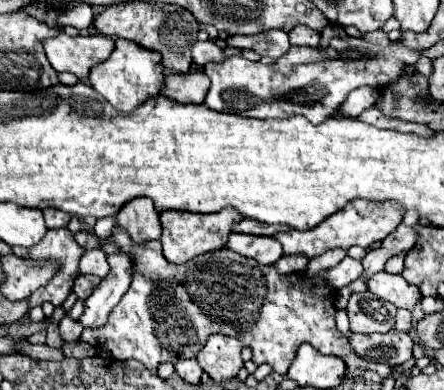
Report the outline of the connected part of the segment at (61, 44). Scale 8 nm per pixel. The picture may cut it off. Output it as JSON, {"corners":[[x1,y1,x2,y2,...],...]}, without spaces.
{"corners":[[61,32,59,36,45,40,43,46,47,60,57,72,71,72,83,80,97,62,103,62,113,52,113,38,101,34,71,38]]}

